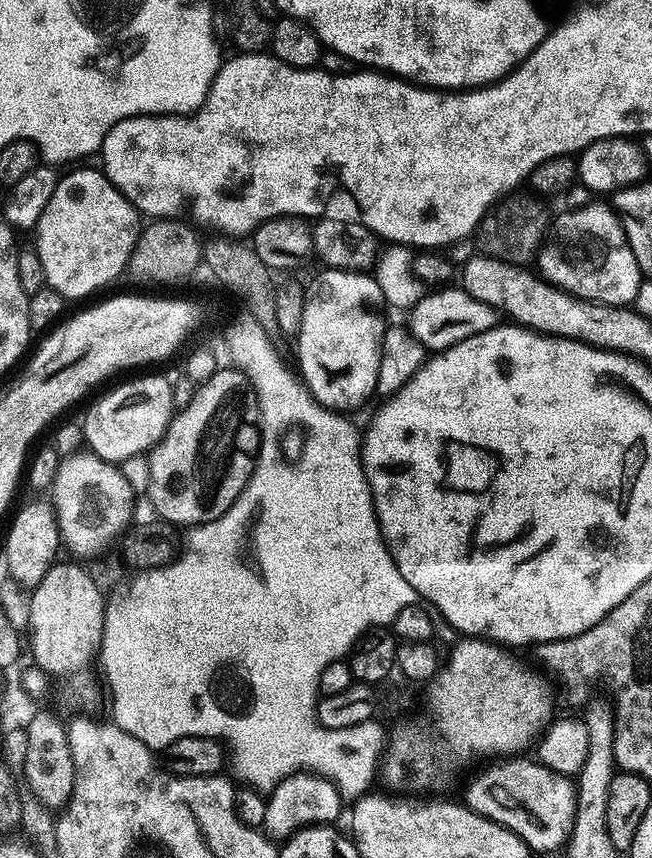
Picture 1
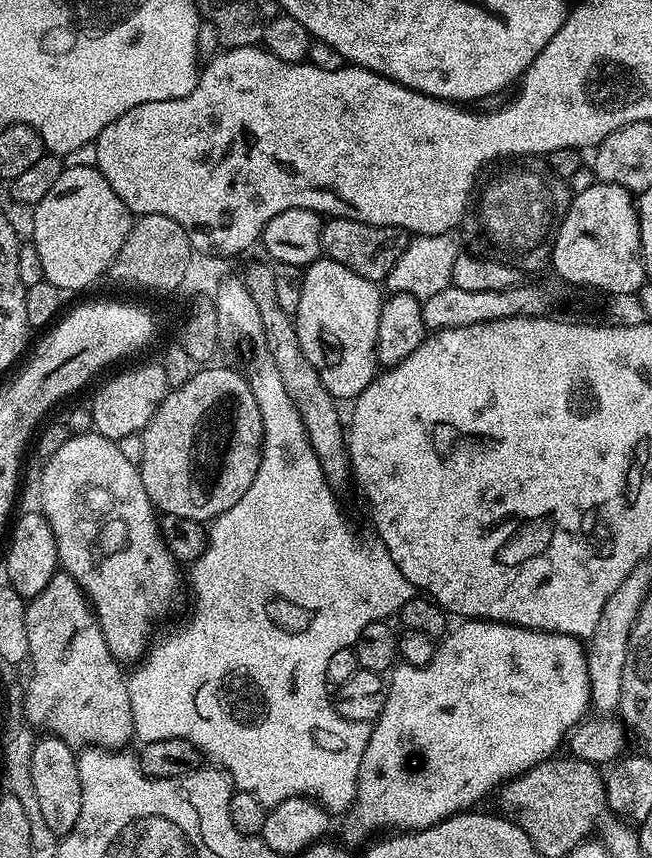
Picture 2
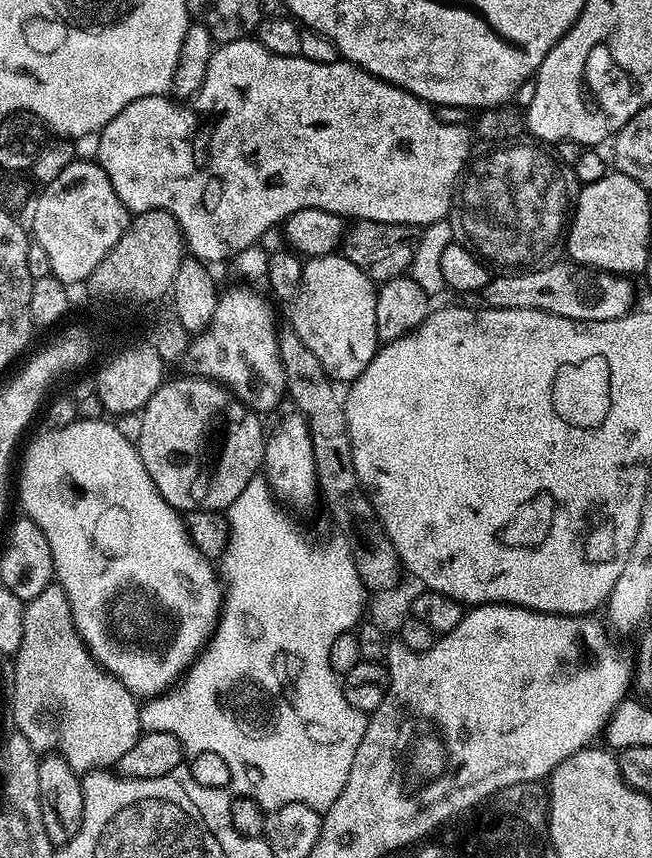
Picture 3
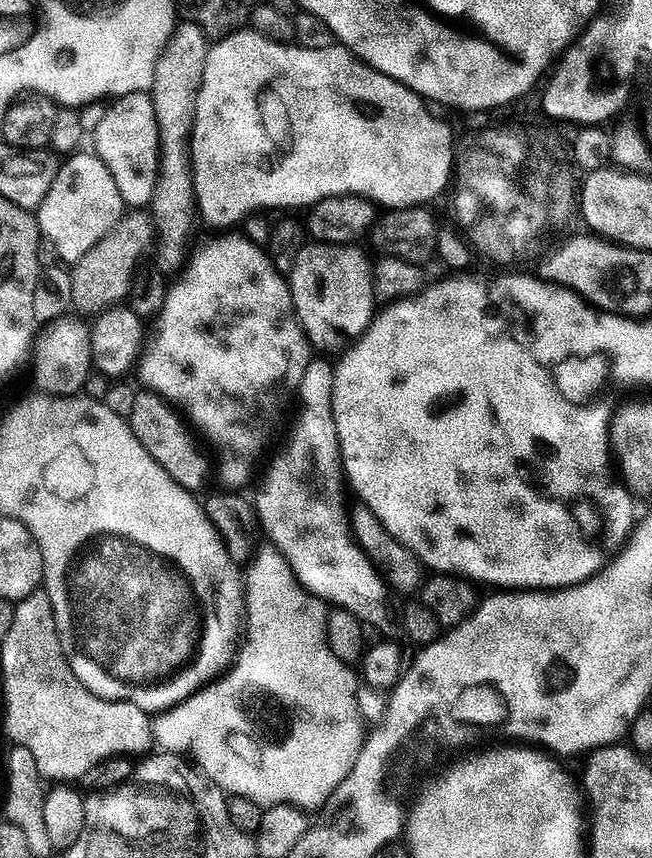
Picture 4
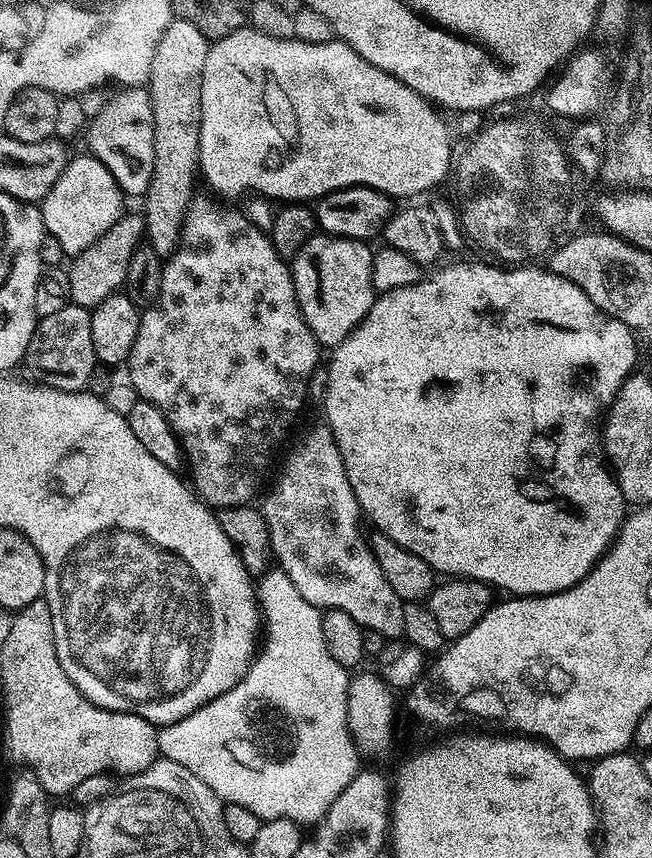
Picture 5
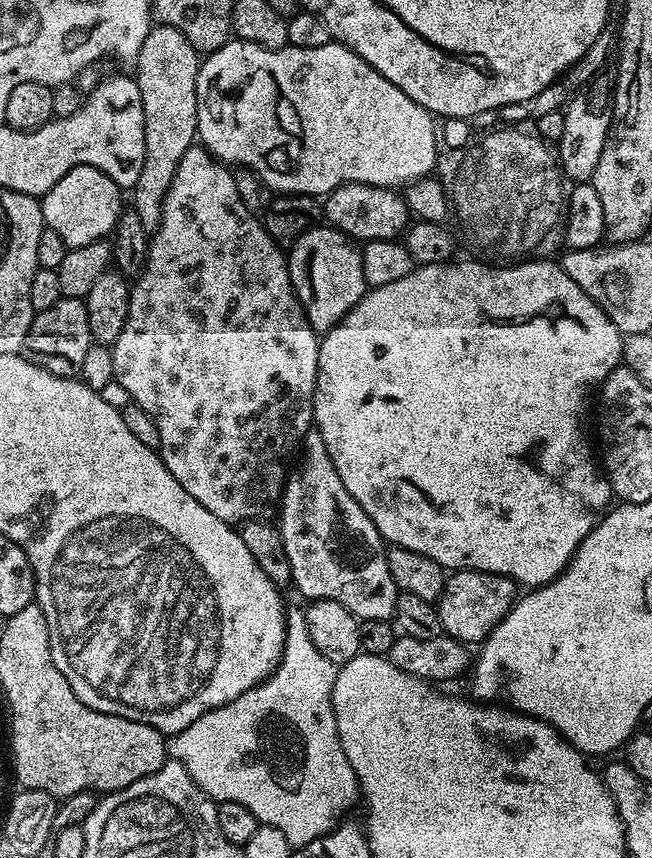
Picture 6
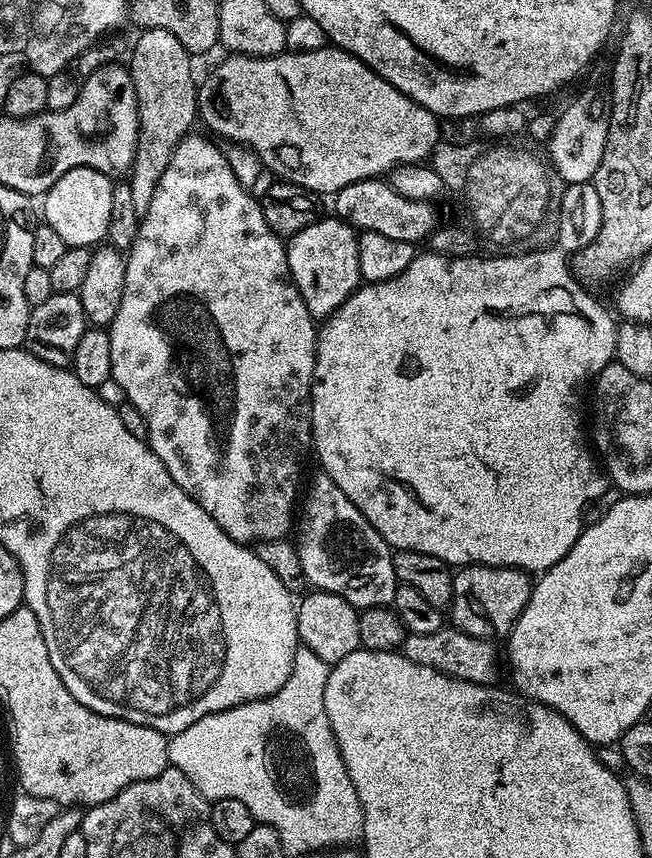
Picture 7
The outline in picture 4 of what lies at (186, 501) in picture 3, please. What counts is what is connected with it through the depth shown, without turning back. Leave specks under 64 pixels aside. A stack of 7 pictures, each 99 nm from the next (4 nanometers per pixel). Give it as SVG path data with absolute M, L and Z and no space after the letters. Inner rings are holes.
M140 390L135 393L134 410L130 417L132 433L146 448L146 454L154 458L166 474L178 486L187 490L197 490L208 480L208 460L200 453L190 429L184 425L177 409L155 392Z

